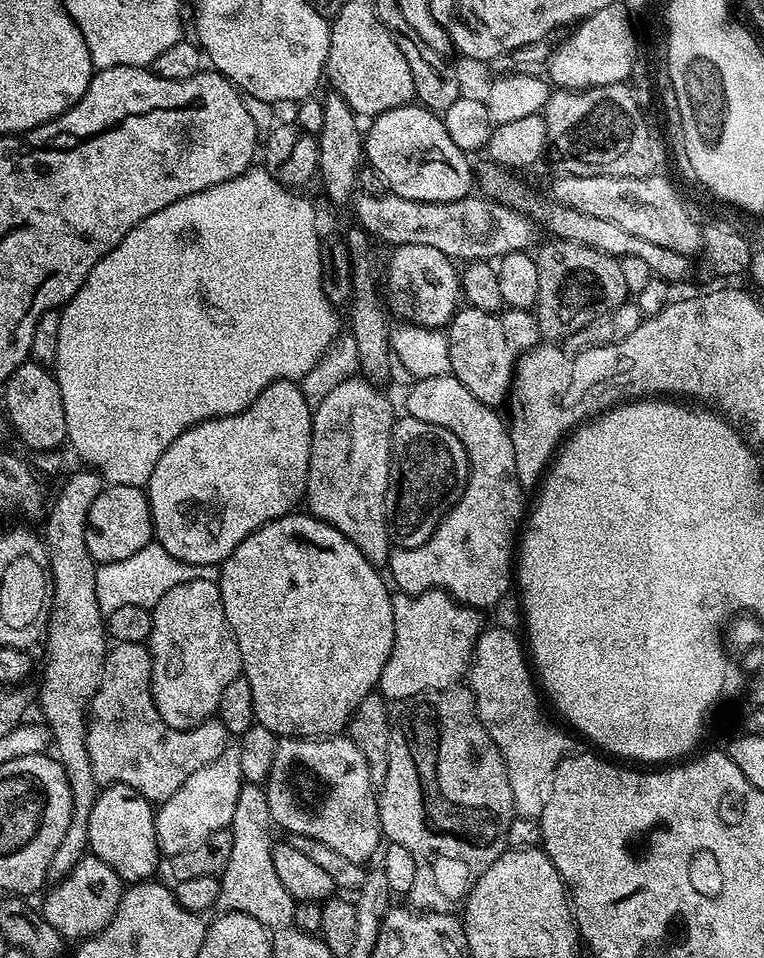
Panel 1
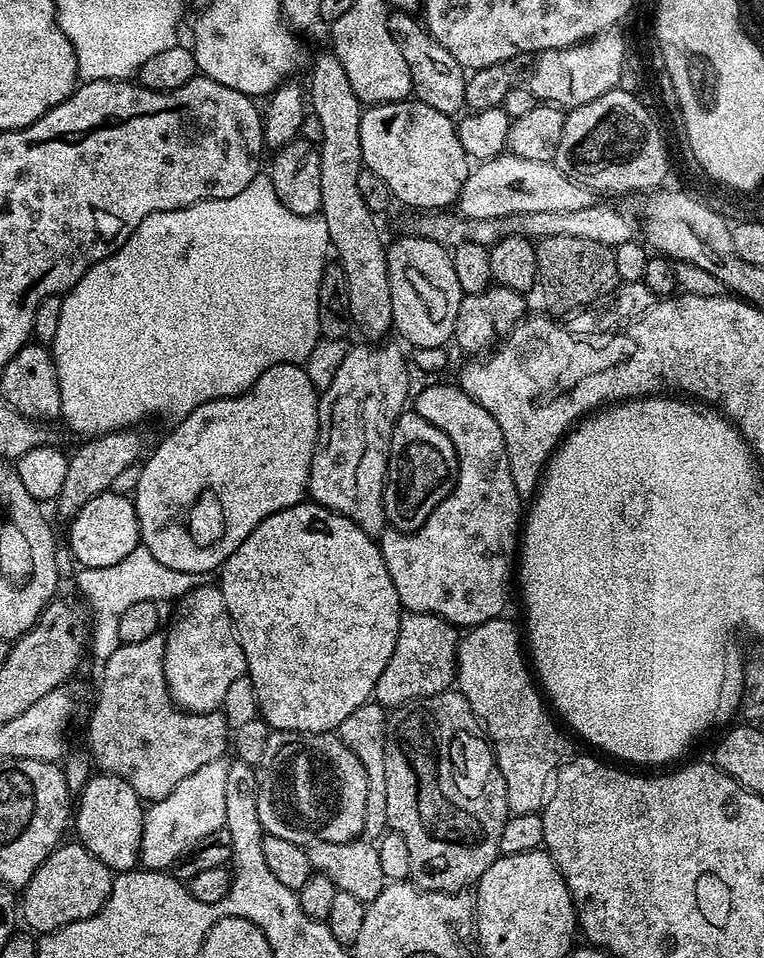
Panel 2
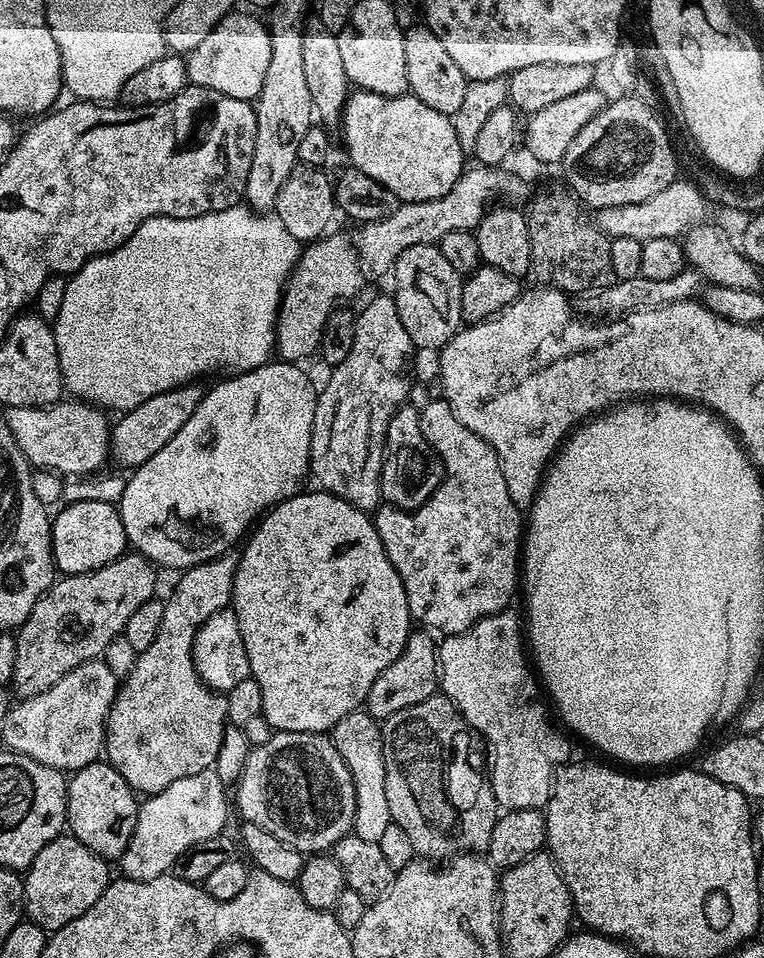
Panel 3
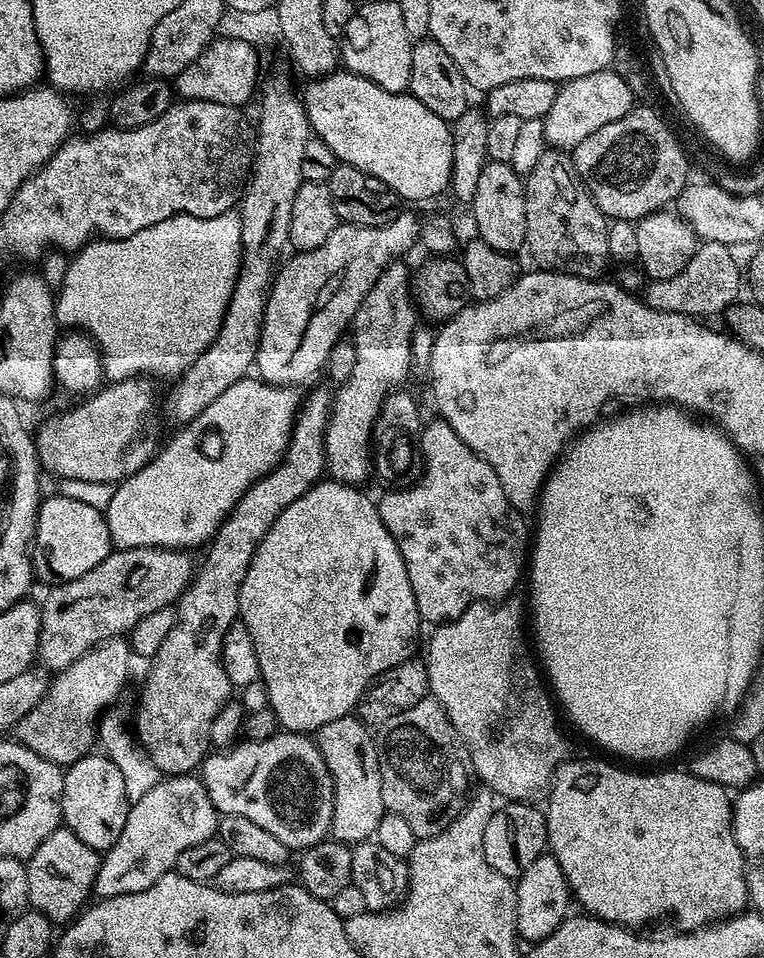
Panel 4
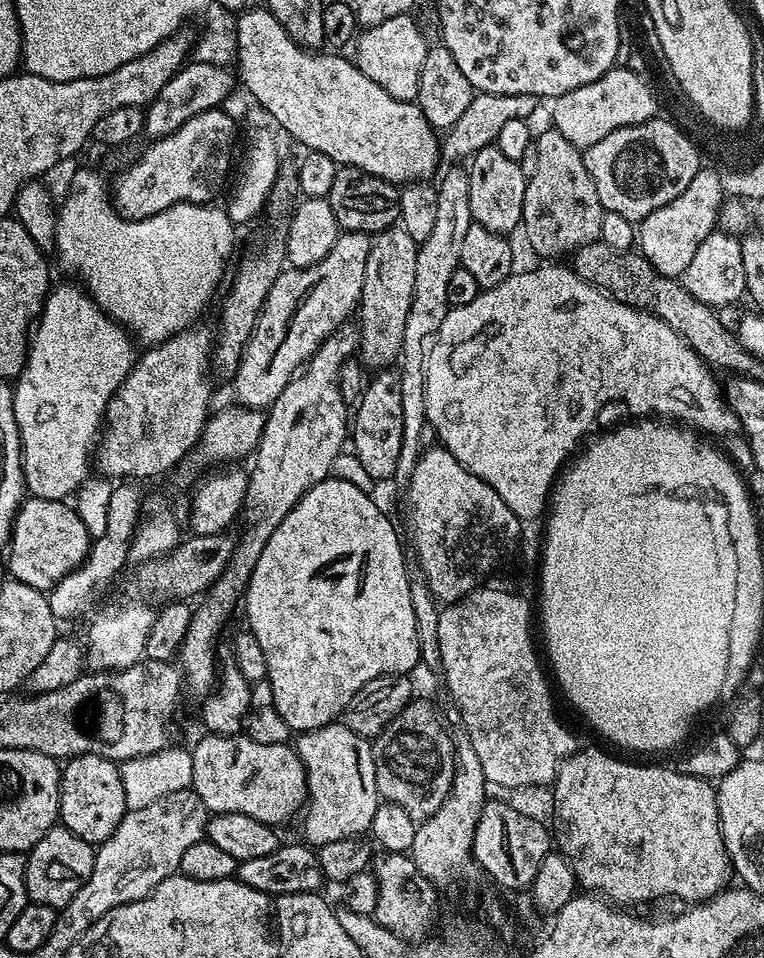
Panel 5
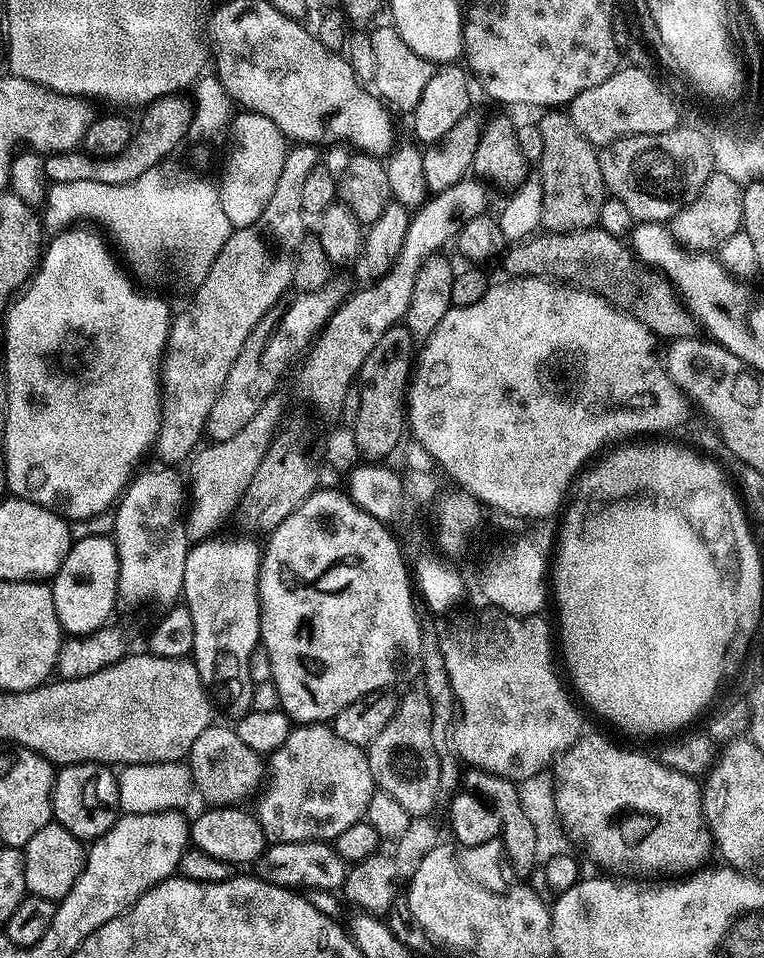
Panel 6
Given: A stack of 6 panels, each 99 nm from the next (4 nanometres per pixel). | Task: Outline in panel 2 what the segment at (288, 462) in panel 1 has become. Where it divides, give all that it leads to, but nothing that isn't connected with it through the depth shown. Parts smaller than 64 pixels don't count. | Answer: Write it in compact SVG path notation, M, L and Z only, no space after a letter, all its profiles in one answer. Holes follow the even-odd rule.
M275 364L270 366L254 382L254 386L247 388L240 396L231 396L221 400L211 400L202 406L198 406L189 416L183 417L180 424L152 453L147 453L143 461L144 469L139 469L136 477L136 487L134 489L134 503L138 514L138 530L140 531L140 542L146 550L150 550L158 562L172 570L204 574L204 572L215 573L221 564L242 546L242 542L254 531L261 522L270 518L270 514L278 514L278 510L286 510L290 506L301 503L305 499L308 491L308 475L312 465L312 455L316 449L316 435L320 429L318 422L318 409L320 401L318 391L307 377L307 370L298 364Z

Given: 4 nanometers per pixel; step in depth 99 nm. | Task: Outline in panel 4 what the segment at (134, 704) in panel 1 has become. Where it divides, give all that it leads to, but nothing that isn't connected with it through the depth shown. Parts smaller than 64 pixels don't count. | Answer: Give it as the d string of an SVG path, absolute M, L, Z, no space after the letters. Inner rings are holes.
M324 388L303 397L300 410L296 413L296 424L292 428L292 437L287 450L284 451L284 457L263 478L252 483L250 490L242 494L242 498L234 506L232 513L222 522L222 526L210 541L210 547L207 549L209 550L208 557L205 558L204 564L202 560L197 567L192 583L180 595L175 605L176 625L170 630L170 634L166 634L158 654L150 658L152 669L149 670L148 677L144 680L144 689L140 692L140 704L138 700L138 707L134 712L134 735L139 741L139 747L143 748L145 754L153 760L154 766L161 774L182 776L195 773L203 765L204 757L209 755L212 748L210 725L214 723L214 718L218 718L218 710L222 710L222 706L229 704L234 696L234 686L226 674L220 651L226 638L226 630L232 624L237 623L240 614L238 594L242 590L246 570L254 558L254 550L258 550L262 538L266 538L278 514L282 514L282 510L286 510L290 502L302 498L302 494L306 494L306 490L325 475L324 435L332 413L332 397L333 393L327 392Z

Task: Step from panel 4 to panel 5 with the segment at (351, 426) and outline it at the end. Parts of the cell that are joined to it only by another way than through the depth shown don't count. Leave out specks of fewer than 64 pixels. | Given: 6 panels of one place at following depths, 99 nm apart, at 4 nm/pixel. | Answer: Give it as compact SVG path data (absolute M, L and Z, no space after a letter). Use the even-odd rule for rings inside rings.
M393 226L372 236L372 249L366 258L366 278L362 278L358 305L358 356L369 369L384 370L400 359L406 314L410 312L410 302L414 298L414 262L418 262L418 245L404 228Z

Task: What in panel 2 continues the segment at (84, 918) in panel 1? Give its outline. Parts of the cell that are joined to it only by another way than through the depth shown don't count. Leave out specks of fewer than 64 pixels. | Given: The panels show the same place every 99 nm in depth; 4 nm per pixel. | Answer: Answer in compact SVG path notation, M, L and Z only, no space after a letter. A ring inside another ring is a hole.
M79 842L68 843L61 843L48 855L22 890L22 920L33 928L33 933L47 934L98 914L112 889L112 869L98 862Z

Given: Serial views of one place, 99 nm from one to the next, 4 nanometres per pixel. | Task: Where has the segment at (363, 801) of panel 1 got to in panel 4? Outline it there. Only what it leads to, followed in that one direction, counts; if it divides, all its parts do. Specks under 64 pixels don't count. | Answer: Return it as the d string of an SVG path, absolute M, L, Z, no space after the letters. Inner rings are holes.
M280 730L265 740L244 740L231 748L213 751L204 757L202 779L217 813L250 818L250 822L274 834L289 850L309 848L329 835L334 818L334 782L311 735Z

